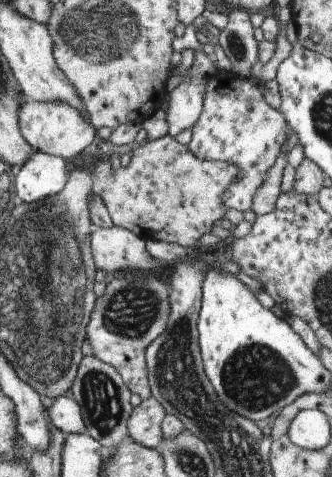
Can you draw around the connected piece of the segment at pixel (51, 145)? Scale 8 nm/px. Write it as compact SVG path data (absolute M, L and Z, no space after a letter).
M22 100L17 117L19 133L34 151L59 156L70 163L95 137L95 129L83 119L81 113L61 101Z

